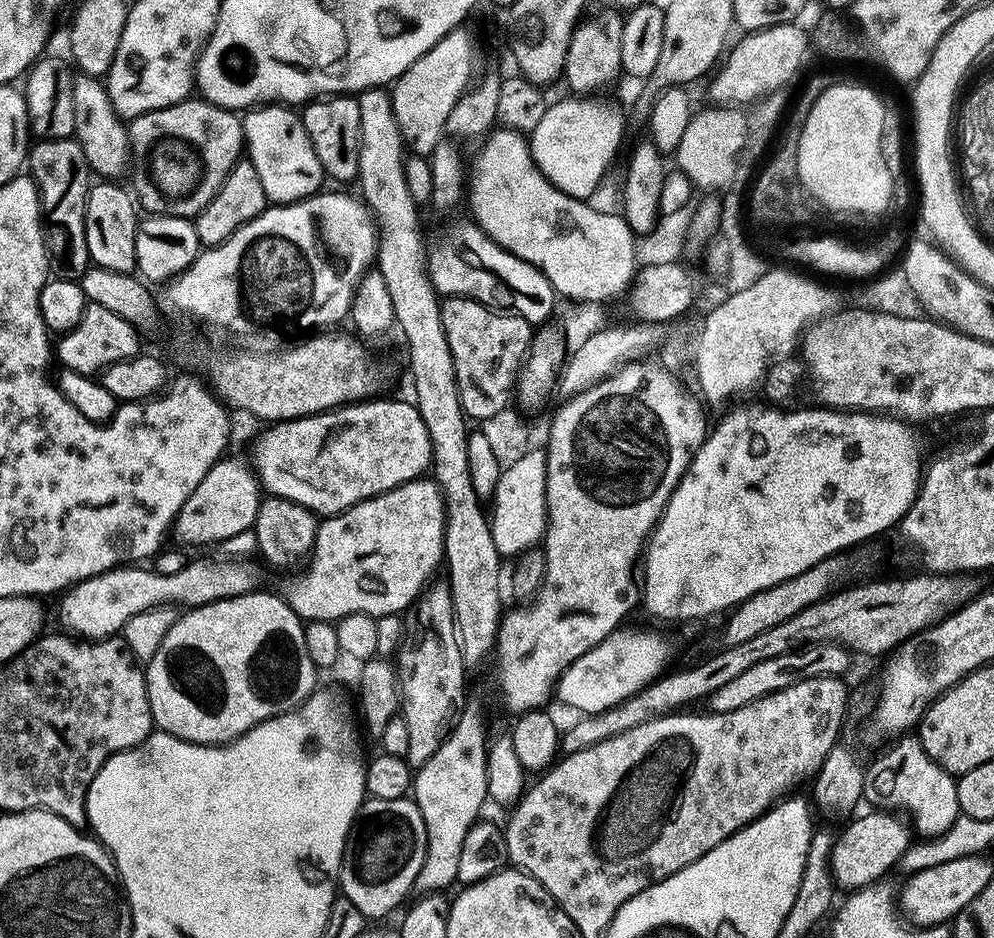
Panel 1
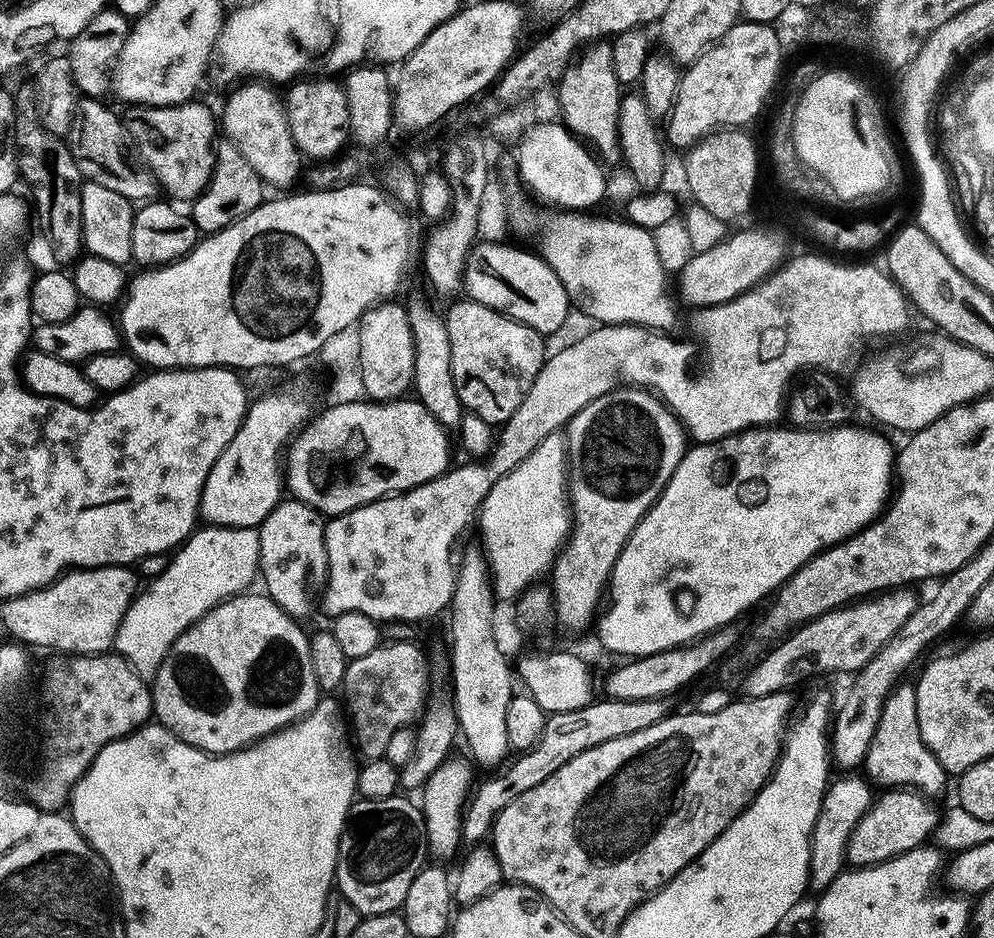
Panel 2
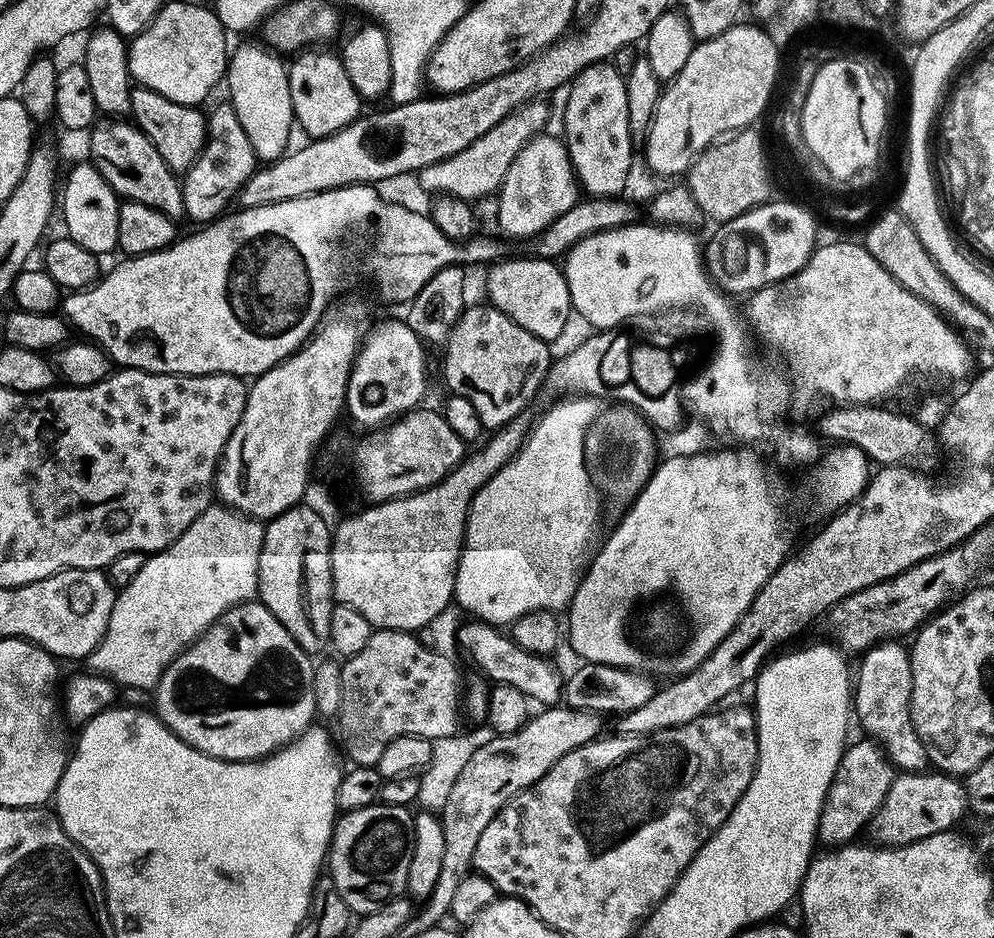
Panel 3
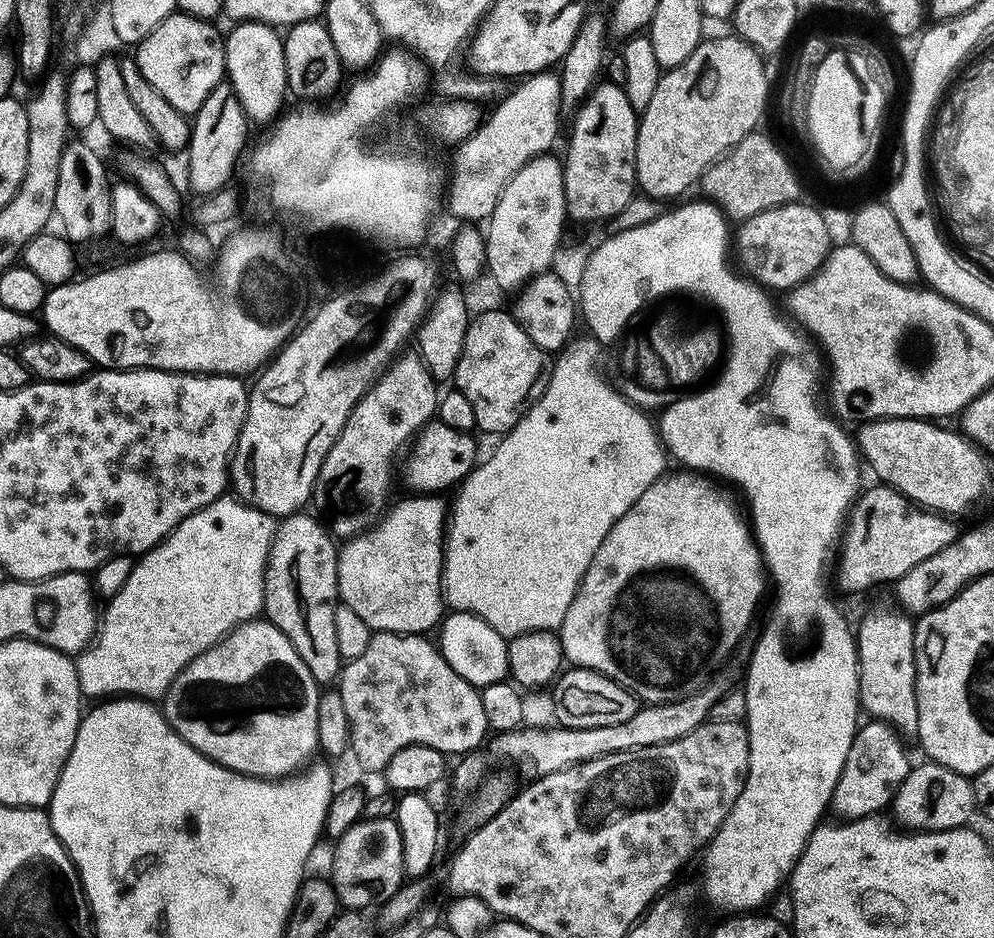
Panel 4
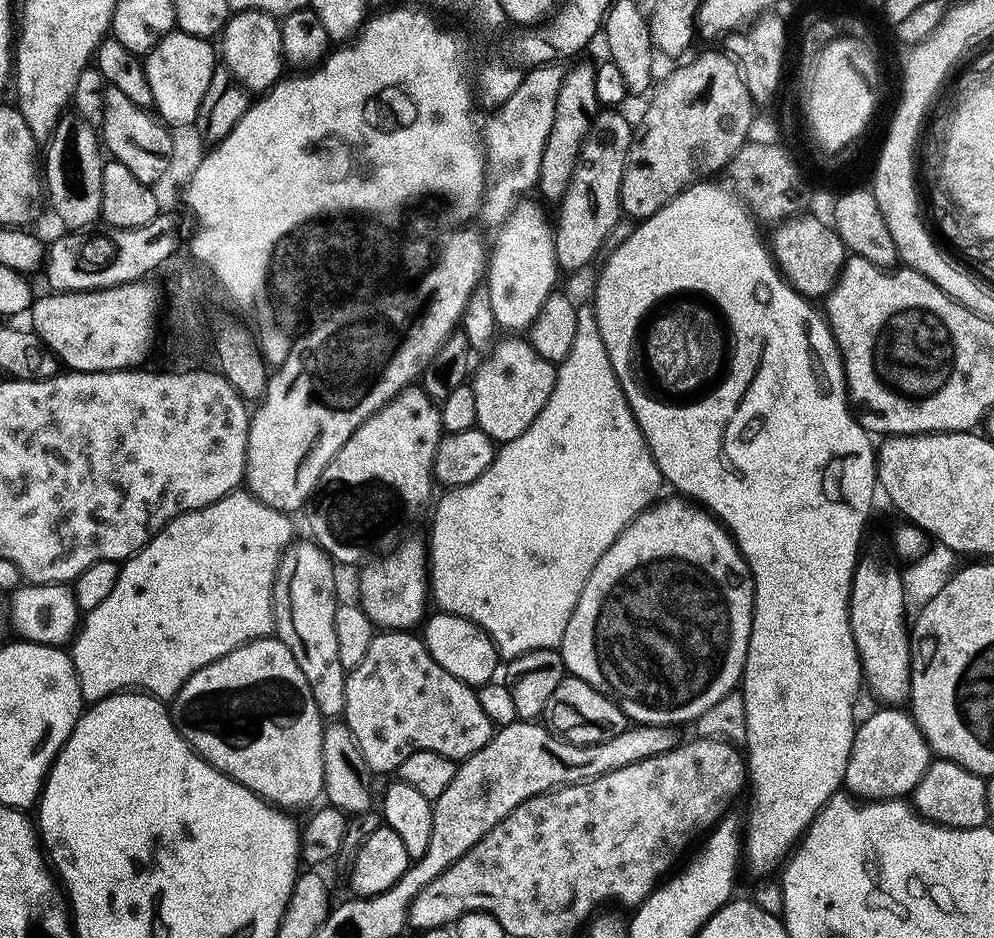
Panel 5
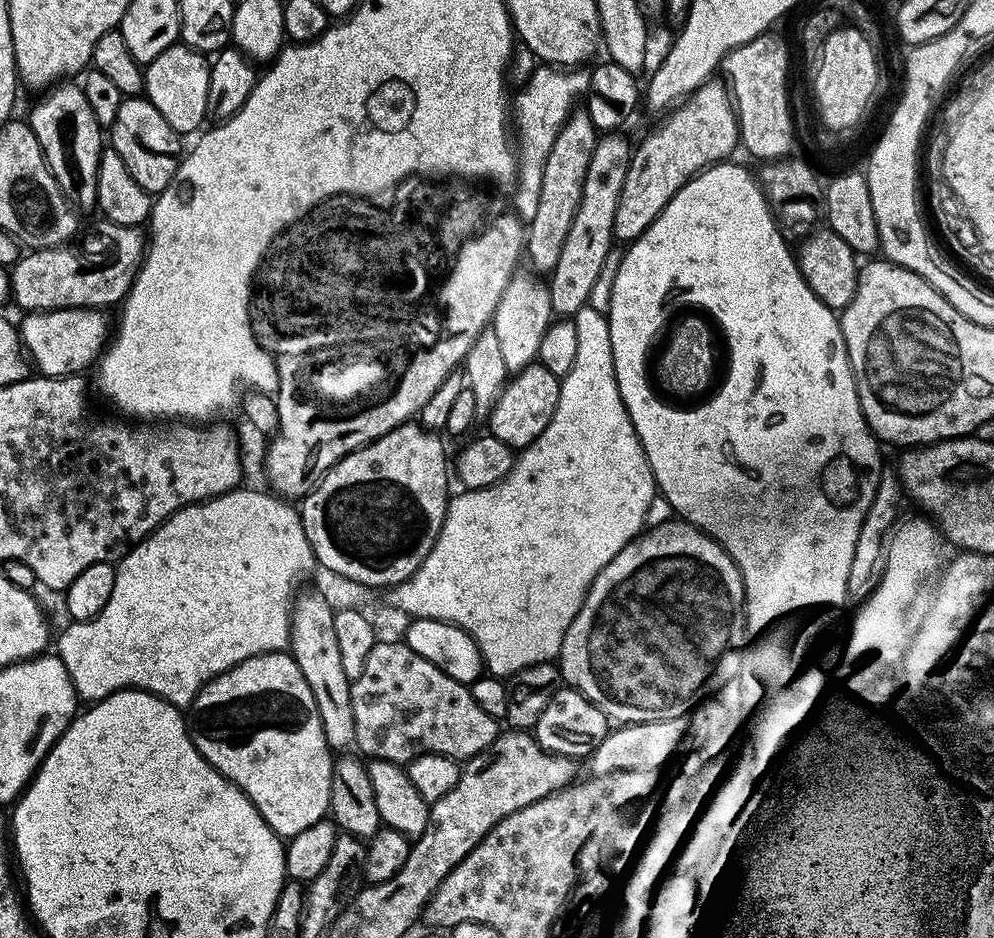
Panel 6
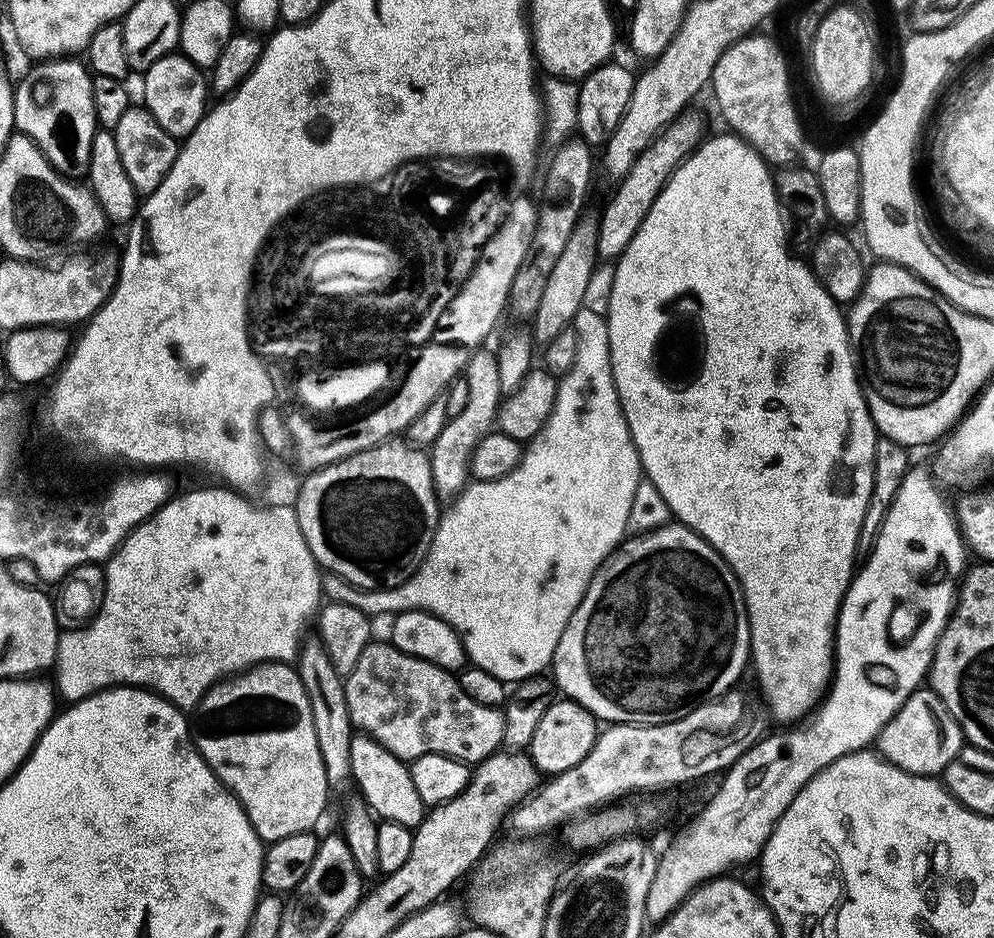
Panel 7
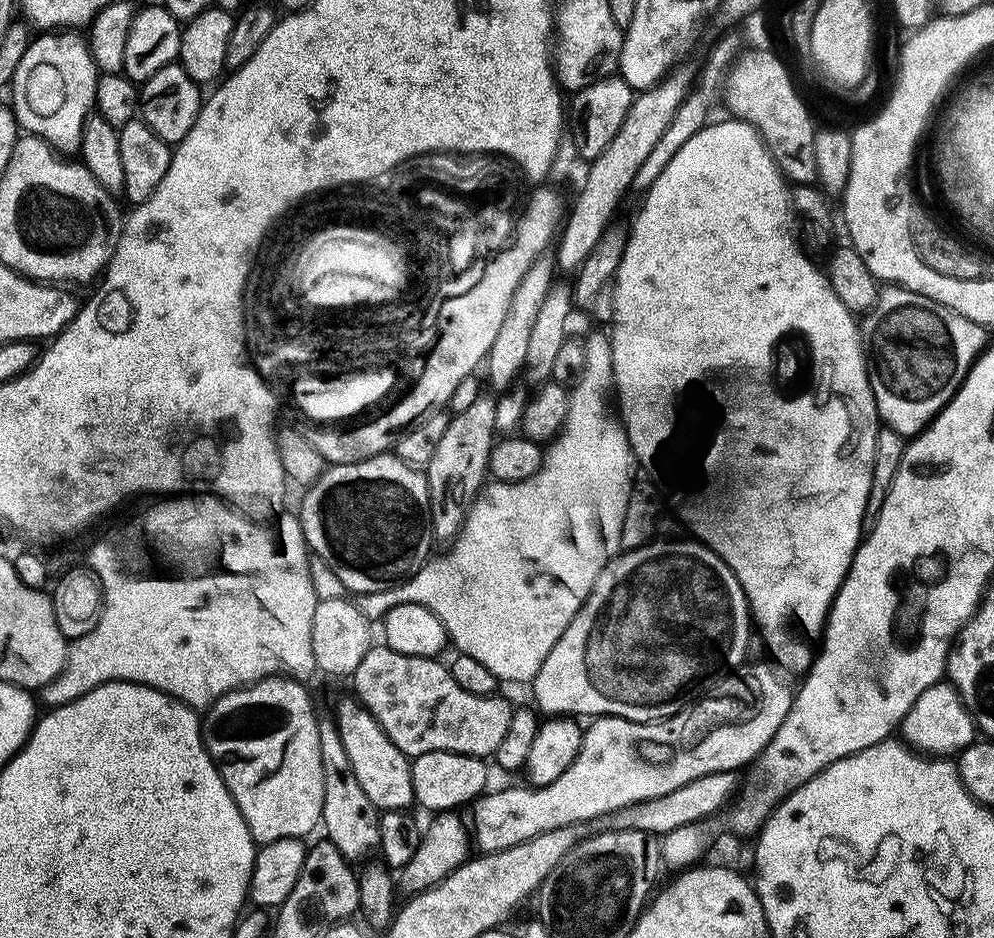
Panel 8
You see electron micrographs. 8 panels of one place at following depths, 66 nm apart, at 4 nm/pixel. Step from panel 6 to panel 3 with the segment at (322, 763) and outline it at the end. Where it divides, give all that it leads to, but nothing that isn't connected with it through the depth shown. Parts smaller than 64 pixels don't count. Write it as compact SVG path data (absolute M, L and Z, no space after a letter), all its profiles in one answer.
M259 602L244 604L241 608L236 608L232 612L228 612L223 616L213 628L211 628L204 637L197 640L191 648L187 648L184 653L177 658L165 670L163 678L160 680L160 687L155 689L156 708L161 720L164 721L166 727L171 730L175 736L182 742L186 742L194 750L198 750L204 756L209 756L215 760L225 760L231 764L247 764L258 760L266 760L269 756L276 755L289 744L296 743L309 728L313 727L314 721L317 719L316 699L314 698L314 678L316 677L316 668L314 667L313 657L302 650L302 646L298 646L298 642L294 642L294 638L290 634L290 630L286 630L286 626L282 626L282 622L278 622L278 618L274 618L274 614L270 614L270 610Z

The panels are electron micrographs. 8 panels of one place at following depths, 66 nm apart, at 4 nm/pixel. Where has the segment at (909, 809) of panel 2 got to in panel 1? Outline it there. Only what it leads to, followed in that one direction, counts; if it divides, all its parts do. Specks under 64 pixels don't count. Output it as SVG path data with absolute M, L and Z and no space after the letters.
M888 810L883 811L854 821L845 830L844 837L841 835L836 841L831 858L832 875L838 884L844 884L844 882L850 884L851 891L860 891L883 881L891 868L895 864L897 867L903 861L908 849L913 847L913 833L909 825L906 822L905 825L899 815Z

